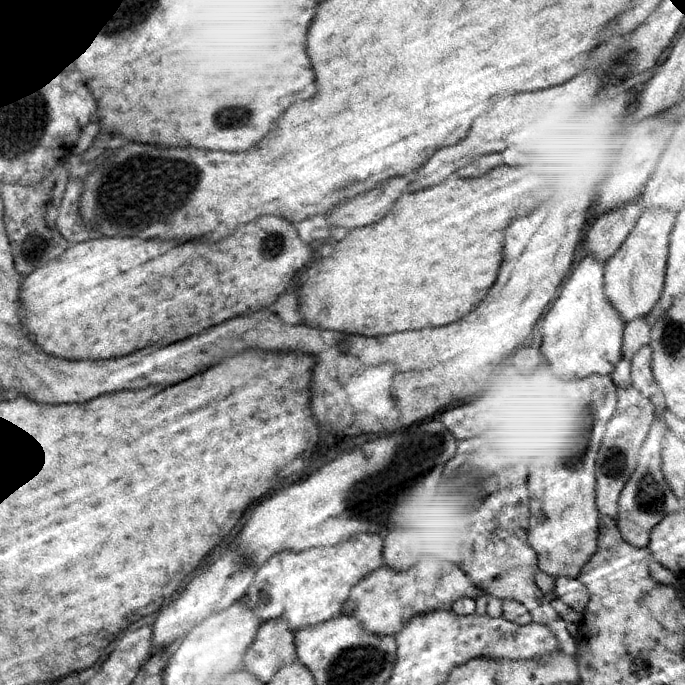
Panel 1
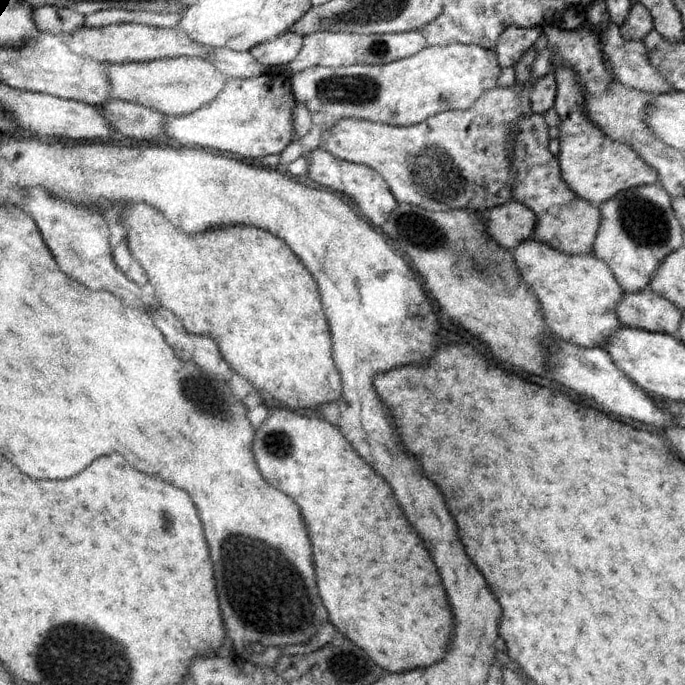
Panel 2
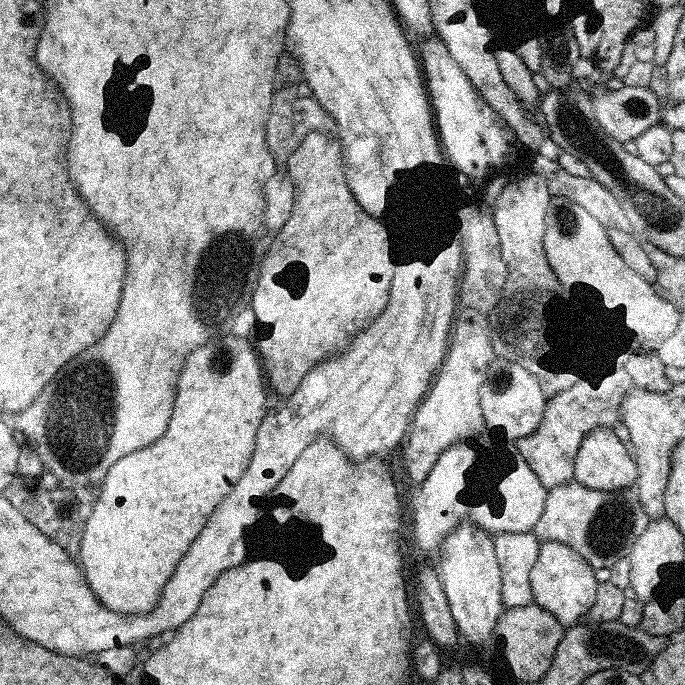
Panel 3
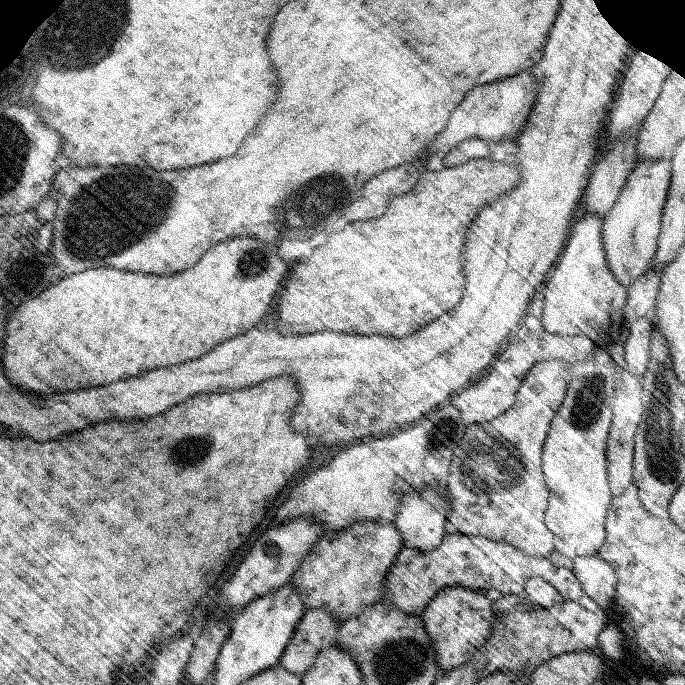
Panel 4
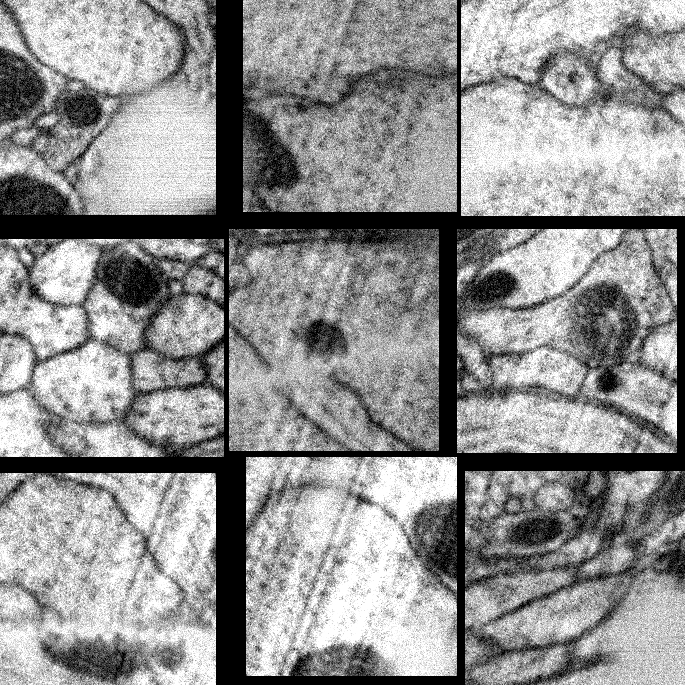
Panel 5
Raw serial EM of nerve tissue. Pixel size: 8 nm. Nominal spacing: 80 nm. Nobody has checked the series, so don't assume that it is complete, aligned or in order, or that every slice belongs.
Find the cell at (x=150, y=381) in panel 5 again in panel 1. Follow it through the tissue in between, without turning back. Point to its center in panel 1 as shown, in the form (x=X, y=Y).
(x=271, y=648)

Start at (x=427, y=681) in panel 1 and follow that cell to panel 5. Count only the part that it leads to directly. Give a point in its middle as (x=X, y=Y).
(x=65, y=276)

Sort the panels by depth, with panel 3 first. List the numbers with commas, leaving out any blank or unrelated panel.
3, 5, 4, 2, 1

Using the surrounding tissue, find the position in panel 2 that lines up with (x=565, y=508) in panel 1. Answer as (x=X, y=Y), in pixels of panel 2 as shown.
(x=431, y=80)

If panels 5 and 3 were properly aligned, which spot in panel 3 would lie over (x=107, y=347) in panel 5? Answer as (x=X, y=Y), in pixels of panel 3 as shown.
(x=538, y=515)

